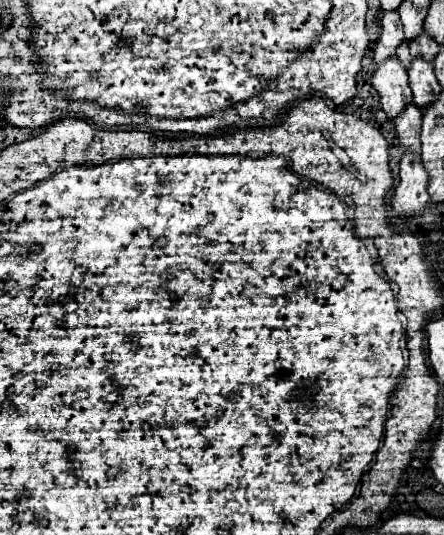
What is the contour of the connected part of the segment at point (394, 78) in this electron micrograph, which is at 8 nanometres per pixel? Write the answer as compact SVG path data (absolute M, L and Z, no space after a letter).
M398 56L386 58L372 76L372 86L380 94L382 110L394 118L412 100L412 90L408 86L406 68L398 60Z

